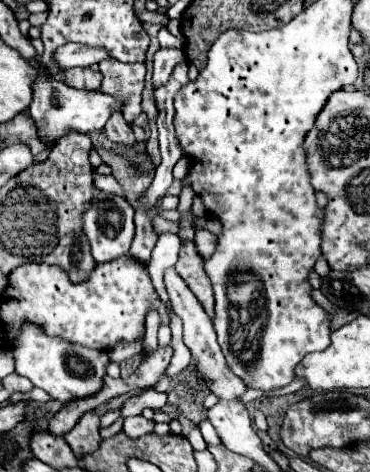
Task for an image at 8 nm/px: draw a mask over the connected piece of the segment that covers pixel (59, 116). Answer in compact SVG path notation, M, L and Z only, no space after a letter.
M31 61L39 75L33 85L33 103L31 103L31 117L39 129L41 139L45 141L57 141L67 131L79 131L79 133L91 133L105 127L107 119L115 111L123 111L123 103L117 97L105 95L101 91L77 91L57 79L51 79L37 61Z

